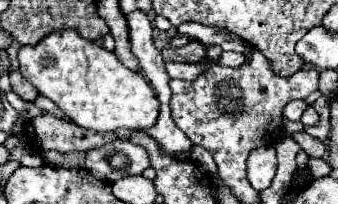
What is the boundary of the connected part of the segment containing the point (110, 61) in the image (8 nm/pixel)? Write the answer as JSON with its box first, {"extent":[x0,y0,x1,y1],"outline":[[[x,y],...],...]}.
{"extent":[18,29,160,133],"outline":[[[74,29],[54,31],[36,45],[22,45],[18,51],[18,63],[20,63],[20,73],[38,89],[38,93],[52,99],[70,119],[74,119],[76,125],[84,129],[100,133],[116,131],[120,127],[148,129],[158,119],[160,105],[144,75],[126,69],[112,51],[106,51],[102,45],[82,39]]]}

